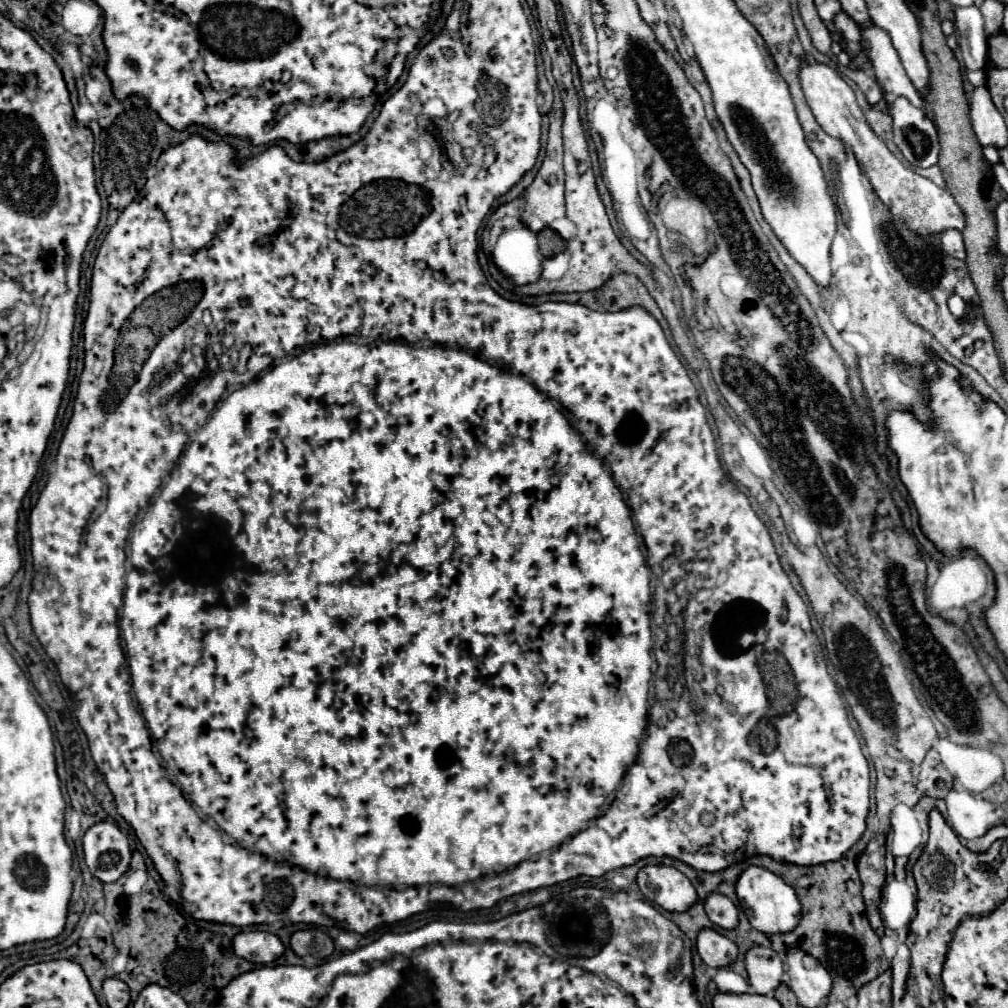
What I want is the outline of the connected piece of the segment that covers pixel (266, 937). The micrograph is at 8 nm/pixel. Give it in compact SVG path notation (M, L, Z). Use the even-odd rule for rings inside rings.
M267 931L237 933L233 939L233 949L235 949L235 955L257 965L273 963L283 955L283 943L279 941L277 935Z

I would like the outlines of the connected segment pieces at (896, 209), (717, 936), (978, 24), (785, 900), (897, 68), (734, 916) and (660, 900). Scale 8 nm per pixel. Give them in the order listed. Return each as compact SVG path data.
M803 59L799 69L799 79L801 79L801 89L805 93L805 99L815 119L819 121L819 125L823 125L823 129L827 129L827 133L831 133L833 137L841 139L845 147L851 147L857 161L865 167L875 193L899 221L903 221L915 233L923 233L923 235L941 233L943 229L957 229L957 231L965 229L965 215L961 207L955 203L953 195L947 189L937 187L933 181L907 169L887 149L887 145L867 125L855 101L855 93L833 67L811 59Z
M703 929L697 937L697 951L705 965L709 967L729 967L737 959L737 945L729 941L725 935L713 931L713 929Z
M975 5L957 7L955 27L959 33L959 45L961 45L965 67L971 71L983 69L987 63L987 39L983 31L981 11Z
M749 867L747 871L743 871L743 875L737 881L737 897L749 923L761 933L767 933L767 935L789 933L801 921L801 903L795 897L795 891L769 869Z
M861 27L861 47L867 53L875 79L879 85L893 95L907 97L913 105L923 105L923 99L919 97L917 89L911 85L911 79L907 77L903 63L891 43L891 37L881 27Z
M709 895L705 901L705 909L709 919L719 925L721 929L737 929L739 925L739 911L733 901L725 895Z
M647 865L637 875L641 893L665 911L683 913L697 901L697 891L691 881L667 865Z

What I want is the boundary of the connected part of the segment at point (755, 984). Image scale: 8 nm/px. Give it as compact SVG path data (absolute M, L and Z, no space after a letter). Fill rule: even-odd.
M753 947L747 953L745 967L749 973L749 983L759 995L771 995L781 985L781 977L785 973L781 957L767 947Z

